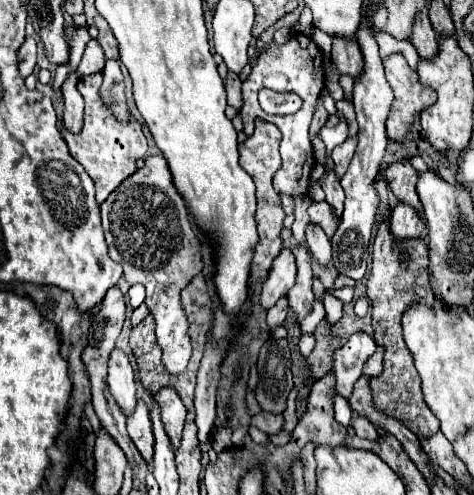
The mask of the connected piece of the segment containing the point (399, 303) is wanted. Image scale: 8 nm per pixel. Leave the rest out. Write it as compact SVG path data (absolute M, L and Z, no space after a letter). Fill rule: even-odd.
M384 214L382 222L378 224L378 232L374 238L374 256L372 256L372 270L368 276L368 300L372 304L372 326L374 326L374 340L384 348L384 372L378 378L370 378L372 382L372 396L374 406L388 416L404 422L414 434L418 436L434 436L440 430L440 422L436 422L434 414L428 410L422 390L420 390L420 376L416 374L412 354L406 348L402 338L402 314L408 308L410 300L416 302L434 302L434 294L430 288L428 278L428 250L426 240L400 240L390 234L390 224Z

